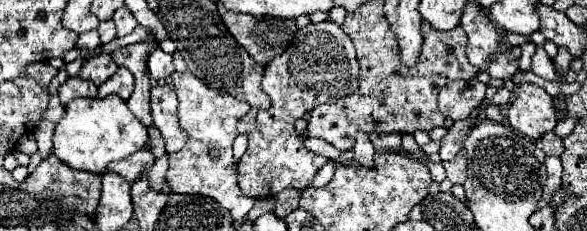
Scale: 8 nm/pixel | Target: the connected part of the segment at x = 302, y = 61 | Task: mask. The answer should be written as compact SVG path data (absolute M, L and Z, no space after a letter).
M333 21L311 23L299 29L289 51L281 53L279 57L275 57L271 63L265 65L263 91L271 97L271 107L267 111L257 113L257 127L255 127L257 131L249 133L249 147L245 155L239 159L239 187L247 197L251 199L273 197L283 189L305 189L311 185L317 169L323 167L327 159L303 147L303 139L299 139L299 135L295 133L295 121L321 103L329 103L357 91L357 75L359 75L359 65L353 41Z

